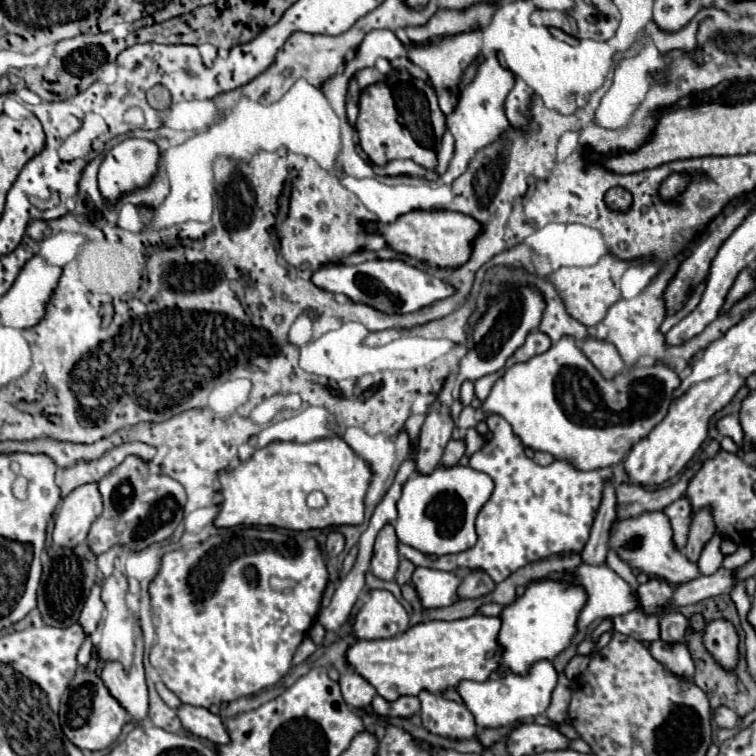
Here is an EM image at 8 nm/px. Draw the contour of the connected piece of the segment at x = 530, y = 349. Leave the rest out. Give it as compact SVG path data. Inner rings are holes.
M533 331L533 333L529 333L527 335L527 339L525 339L525 345L523 347L519 347L509 359L507 359L507 363L505 363L505 369L509 369L511 365L515 365L515 363L525 363L525 361L529 361L531 357L535 357L535 355L541 355L541 353L545 353L547 349L551 347L551 341L549 341L549 337L545 335L545 333L541 333L541 331Z

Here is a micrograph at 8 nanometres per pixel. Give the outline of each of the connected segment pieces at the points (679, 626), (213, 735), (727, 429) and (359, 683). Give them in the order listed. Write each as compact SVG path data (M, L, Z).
M665 613L659 617L659 629L661 629L661 641L681 643L687 629L687 619L681 613Z
M181 705L177 715L189 733L193 733L201 739L209 739L217 745L231 743L229 731L227 731L225 723L219 719L219 715L213 715L207 709L193 707L193 705Z
M727 415L717 423L717 429L723 437L731 437L737 445L743 445L743 429L735 415Z
M357 673L343 675L339 679L339 685L341 685L341 695L345 703L353 709L365 709L375 697L375 689Z

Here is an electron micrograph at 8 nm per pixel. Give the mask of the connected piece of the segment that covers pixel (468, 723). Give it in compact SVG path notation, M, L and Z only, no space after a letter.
M419 693L421 701L421 723L423 727L441 737L449 739L475 739L477 725L471 711L463 703L455 703L445 699L441 693Z

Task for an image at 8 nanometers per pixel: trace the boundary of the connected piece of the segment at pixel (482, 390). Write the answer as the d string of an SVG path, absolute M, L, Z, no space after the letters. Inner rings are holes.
M501 369L501 371L499 371L499 373L495 373L495 375L487 375L487 377L481 377L481 379L477 379L477 381L475 381L475 397L477 397L479 401L485 401L485 399L487 399L487 395L489 395L489 391L491 391L493 381L495 381L497 377L501 377L501 375L503 375L503 371L505 371L505 369Z

